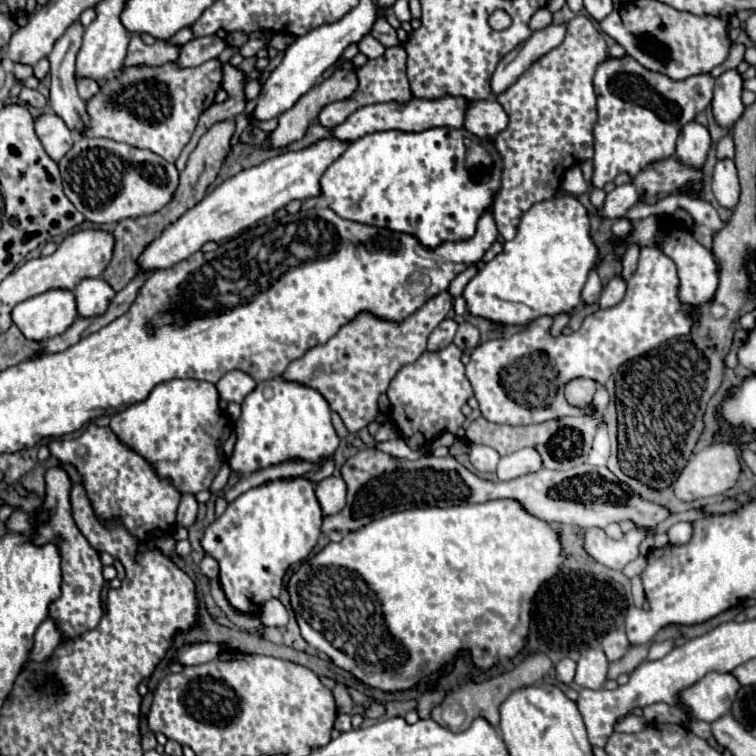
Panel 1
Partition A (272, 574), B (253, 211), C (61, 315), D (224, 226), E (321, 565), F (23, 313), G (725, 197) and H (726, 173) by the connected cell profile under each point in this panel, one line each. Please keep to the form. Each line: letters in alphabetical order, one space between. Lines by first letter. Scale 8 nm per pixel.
A
B D
C F
E
G H

